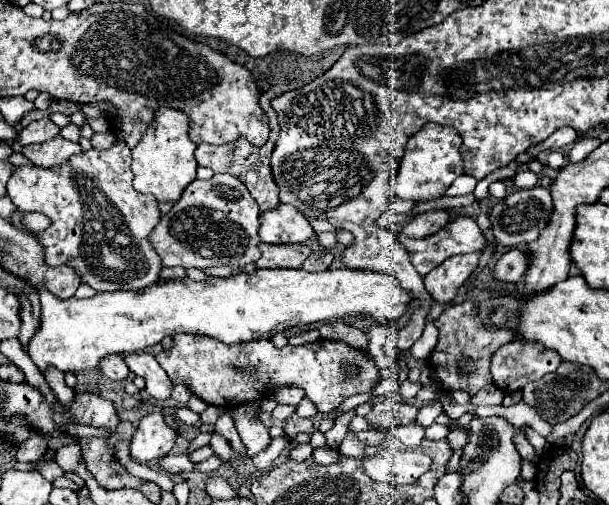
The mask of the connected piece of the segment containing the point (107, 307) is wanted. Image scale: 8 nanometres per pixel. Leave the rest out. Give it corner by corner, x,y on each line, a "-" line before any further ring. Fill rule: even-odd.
255,270
251,274
235,274
227,280
209,278
203,282
193,282
189,278
181,280
157,280
141,290
119,290
97,294
89,300
59,300
47,288
41,288
41,328
31,338
27,354
39,370
49,366
59,368
61,372
85,372
97,368
99,360
109,354
131,354
145,350
147,346
159,344
165,336
175,334
203,334
215,336
225,344
249,342
261,338
273,338
277,332
283,332
291,326
311,324
311,322
333,322
341,320
347,314
369,314
375,322
399,320
413,296
407,290
401,290
397,280
385,272
373,270
325,270
325,272
307,272
307,270

